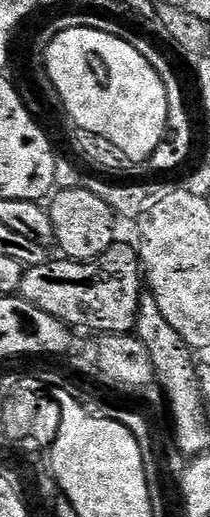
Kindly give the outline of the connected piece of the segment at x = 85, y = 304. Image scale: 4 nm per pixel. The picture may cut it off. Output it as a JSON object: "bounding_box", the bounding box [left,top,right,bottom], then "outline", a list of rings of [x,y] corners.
{"bounding_box":[19,240,144,335],"outline":[[[117,240],[102,256],[88,262],[57,259],[49,259],[41,266],[27,267],[19,297],[72,328],[84,327],[101,335],[135,331],[144,281],[139,251],[133,243]]]}

